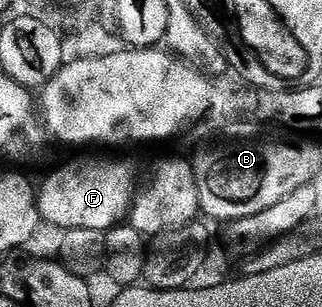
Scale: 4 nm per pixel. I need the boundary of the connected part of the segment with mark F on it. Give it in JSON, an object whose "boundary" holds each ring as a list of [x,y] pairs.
{"boundary":[[[72,161],[61,169],[56,169],[41,185],[38,185],[36,205],[45,222],[57,225],[60,231],[69,229],[99,229],[107,231],[127,218],[132,199],[138,192],[136,173],[124,161]]]}

